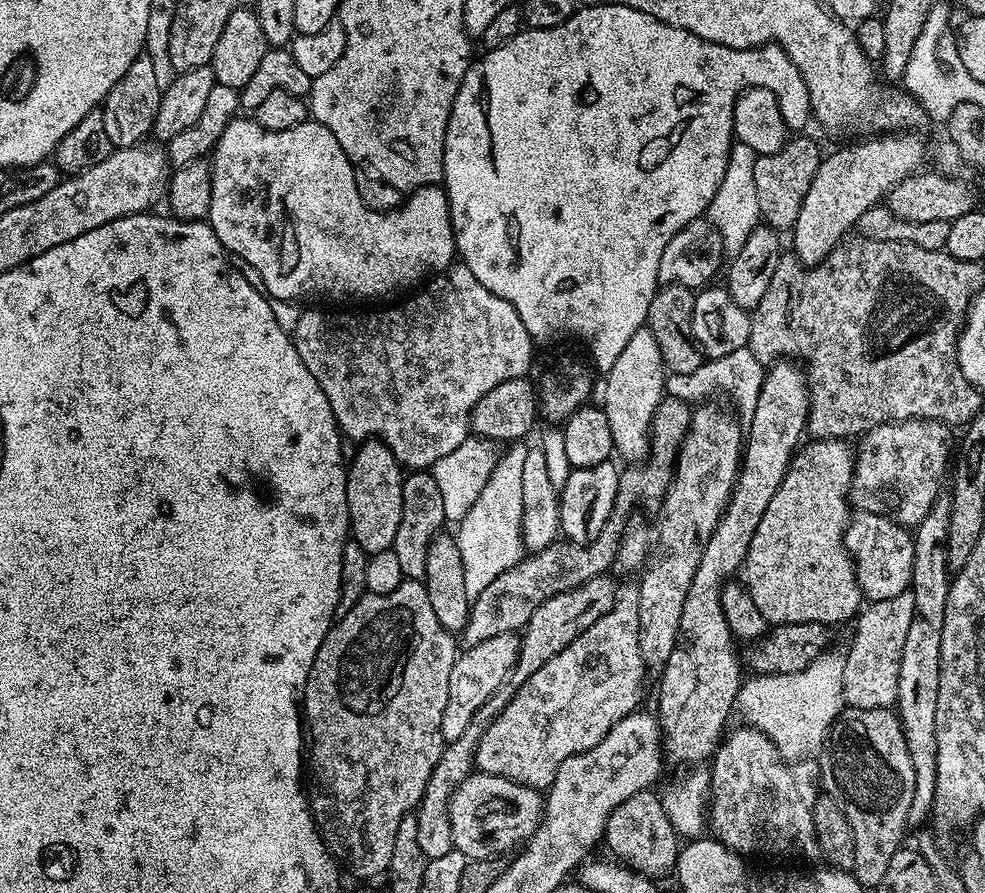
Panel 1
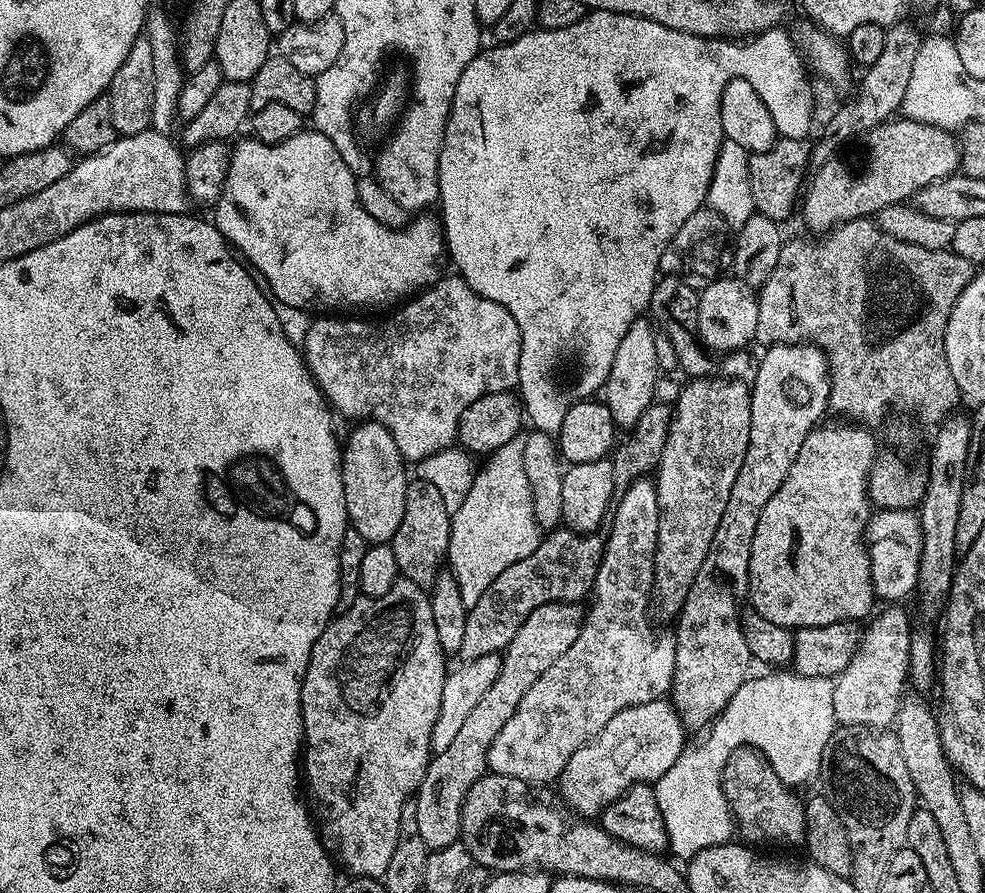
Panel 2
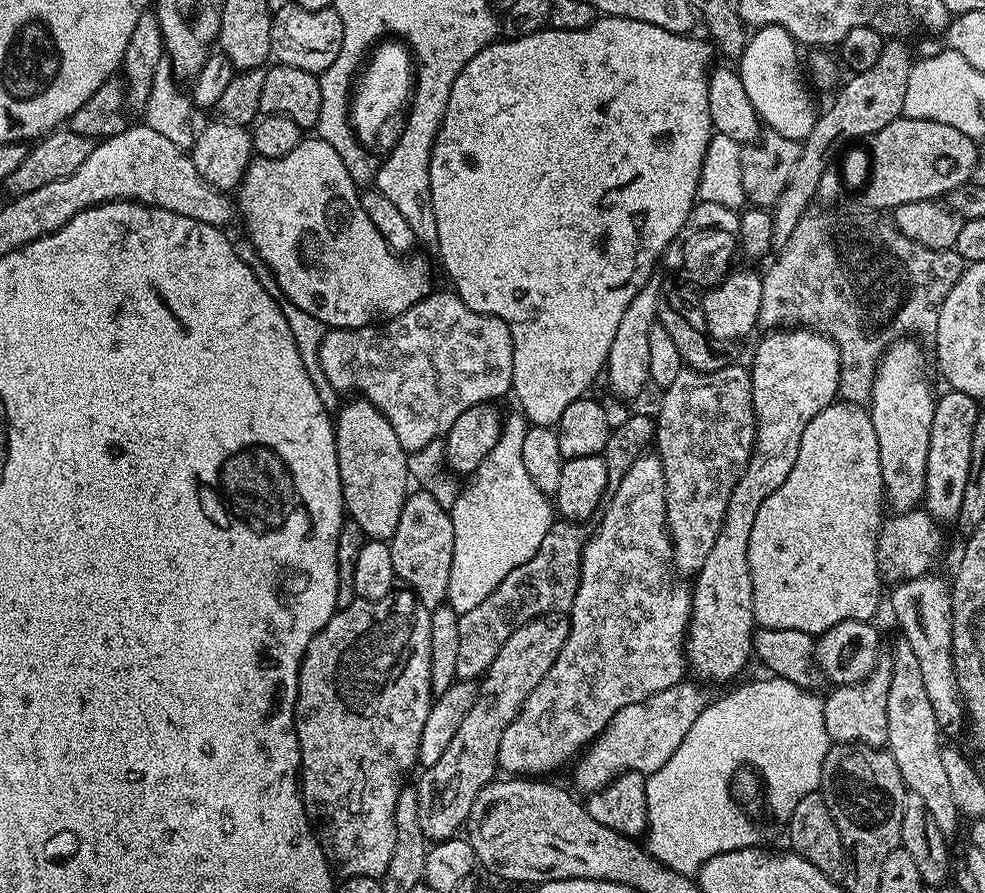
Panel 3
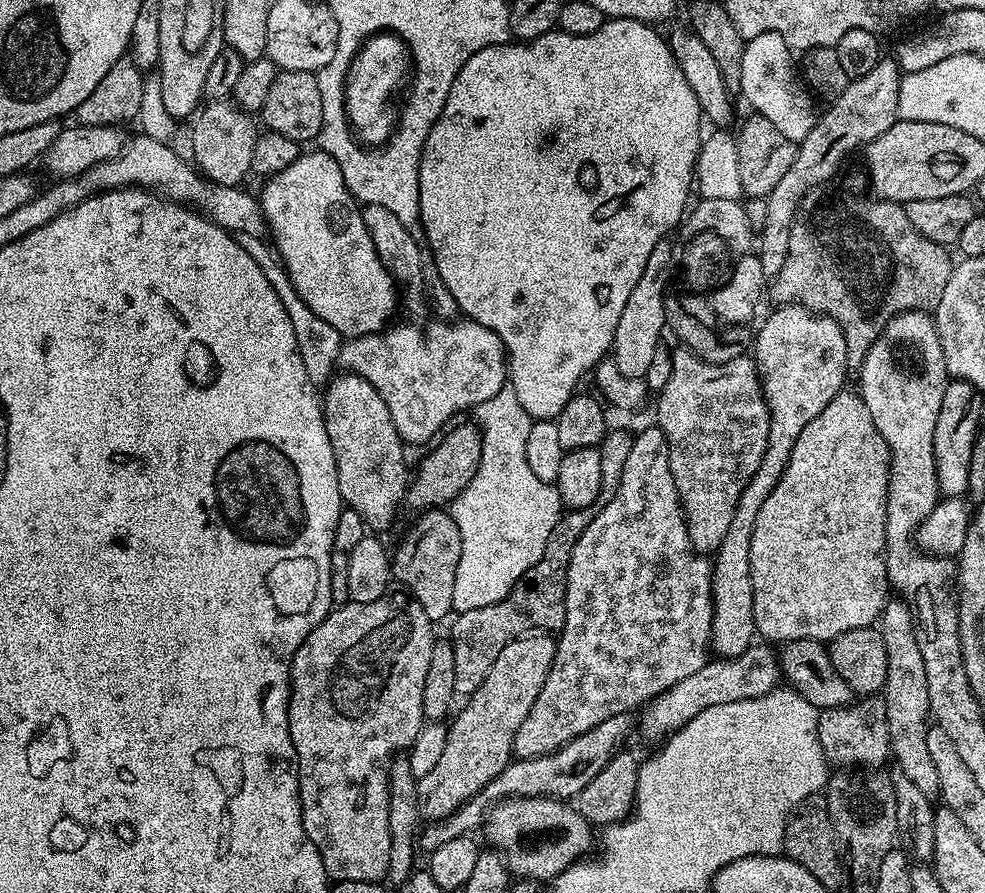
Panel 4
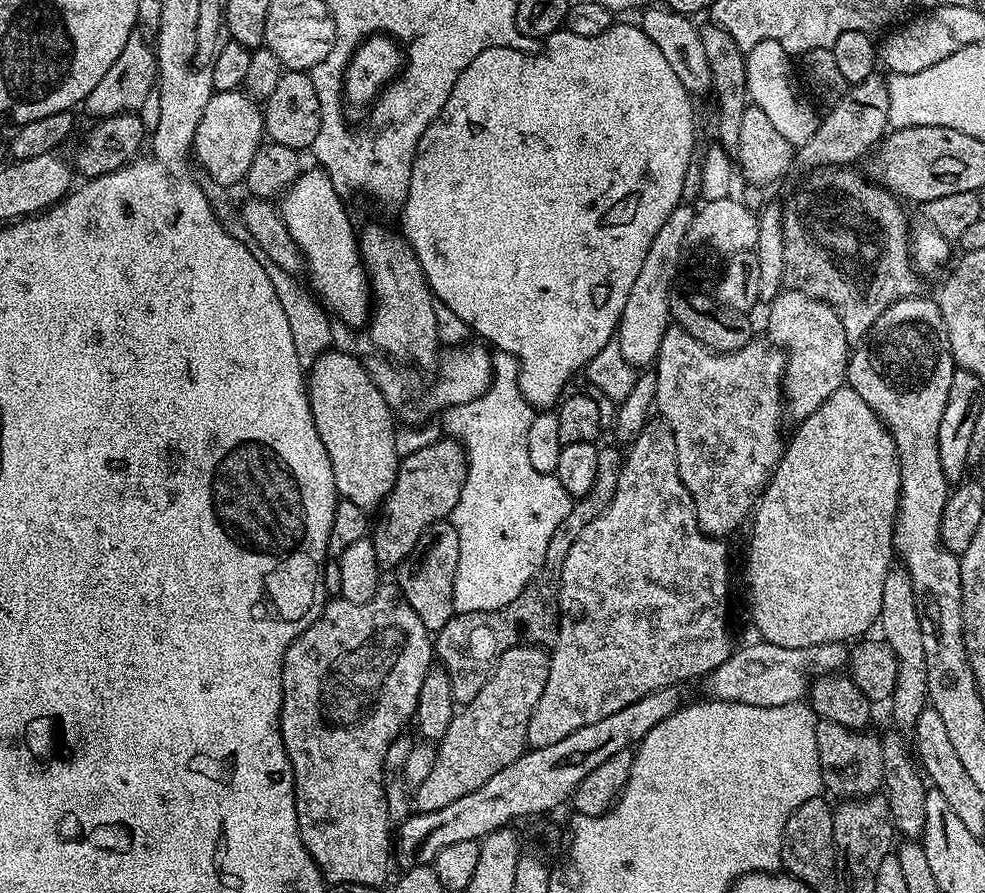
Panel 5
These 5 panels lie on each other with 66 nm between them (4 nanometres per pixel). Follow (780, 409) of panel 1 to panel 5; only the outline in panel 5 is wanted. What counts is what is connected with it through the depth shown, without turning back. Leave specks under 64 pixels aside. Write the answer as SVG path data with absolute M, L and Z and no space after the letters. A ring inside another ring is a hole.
M788 288L779 292L767 305L768 312L768 336L767 339L781 349L786 357L784 361L784 383L782 391L786 401L786 412L793 421L805 420L834 390L845 387L848 374L848 362L850 359L850 341L846 330L842 330L842 322L838 314L826 302L818 298L810 298L802 294L797 288Z

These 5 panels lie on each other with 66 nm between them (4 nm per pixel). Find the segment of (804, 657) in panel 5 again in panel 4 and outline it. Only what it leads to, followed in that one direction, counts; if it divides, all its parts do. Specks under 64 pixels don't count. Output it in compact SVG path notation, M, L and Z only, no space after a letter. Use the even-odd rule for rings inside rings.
M756 642L738 656L709 659L702 670L690 674L690 678L682 678L678 686L670 686L670 690L658 694L639 713L641 716L640 720L638 716L638 732L648 740L660 742L686 726L690 718L698 718L702 710L710 710L710 706L726 706L726 702L753 700L776 691L782 680L780 662L775 651L771 652L763 646L768 647Z

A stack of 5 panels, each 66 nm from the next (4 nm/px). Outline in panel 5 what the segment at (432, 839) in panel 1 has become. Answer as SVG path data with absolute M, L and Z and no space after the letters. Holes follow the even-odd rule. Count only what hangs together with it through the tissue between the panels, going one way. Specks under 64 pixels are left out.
M519 644L496 659L496 666L482 690L457 711L450 722L450 730L438 741L430 775L414 790L416 812L450 806L450 802L478 790L478 786L494 778L498 770L510 766L514 758L526 751L530 714L534 714L542 690L546 690L546 678L550 678L550 656L543 647Z

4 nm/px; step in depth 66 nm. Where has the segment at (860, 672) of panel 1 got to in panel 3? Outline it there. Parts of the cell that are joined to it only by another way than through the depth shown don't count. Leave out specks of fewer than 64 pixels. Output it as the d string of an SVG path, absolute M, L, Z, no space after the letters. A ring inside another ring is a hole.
M882 658L875 670L861 684L841 684L823 697L824 717L829 741L837 744L865 744L871 748L884 748L886 734L886 694L890 694L892 661Z

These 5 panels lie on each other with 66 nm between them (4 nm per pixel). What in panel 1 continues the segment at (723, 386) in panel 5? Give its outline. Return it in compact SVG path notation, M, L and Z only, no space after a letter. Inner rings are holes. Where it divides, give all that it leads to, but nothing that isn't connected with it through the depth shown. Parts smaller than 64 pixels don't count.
M716 402L701 403L692 413L688 433L676 459L676 471L672 473L668 493L658 509L660 521L656 524L656 532L654 528L654 557L643 569L640 589L634 592L638 602L638 646L648 670L663 670L670 650L674 650L682 602L686 602L704 545L720 521L720 513L728 505L742 459L742 432L736 429L733 413L723 412L712 403Z

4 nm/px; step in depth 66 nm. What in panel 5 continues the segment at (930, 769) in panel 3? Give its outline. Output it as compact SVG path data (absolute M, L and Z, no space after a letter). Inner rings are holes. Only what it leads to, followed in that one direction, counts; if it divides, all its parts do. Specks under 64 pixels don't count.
M894 566L886 574L886 583L882 586L882 610L878 621L878 632L884 643L890 646L890 650L894 650L894 658L898 658L898 682L894 686L894 694L890 701L892 720L896 723L893 725L900 730L911 730L918 722L918 714L922 714L922 710L926 707L928 679L926 678L926 653L922 647L922 622L918 618L914 582L910 582L910 574L903 566Z

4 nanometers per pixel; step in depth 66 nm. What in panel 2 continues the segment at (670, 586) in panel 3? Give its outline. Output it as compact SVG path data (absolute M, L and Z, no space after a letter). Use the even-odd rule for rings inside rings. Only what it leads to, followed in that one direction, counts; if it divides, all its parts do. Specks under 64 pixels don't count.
M651 479L633 480L627 490L619 493L610 516L612 529L606 532L604 557L600 559L598 574L592 582L592 609L587 609L578 638L574 638L574 646L570 646L570 650L566 650L566 654L562 654L562 658L558 658L558 662L554 662L554 666L526 690L526 694L522 694L522 702L518 702L518 710L514 710L510 722L506 722L506 726L498 730L498 738L490 742L488 767L495 775L518 778L527 784L555 785L566 762L570 762L570 754L593 740L616 712L642 702L659 700L671 693L676 638L671 631L656 633L648 617L648 608L650 612L653 603L659 513L656 485Z

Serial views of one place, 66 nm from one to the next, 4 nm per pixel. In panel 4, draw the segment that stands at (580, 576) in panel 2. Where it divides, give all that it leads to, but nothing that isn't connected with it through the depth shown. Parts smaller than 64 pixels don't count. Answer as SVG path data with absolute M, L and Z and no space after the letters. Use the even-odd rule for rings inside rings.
M595 507L574 508L565 511L550 534L550 542L546 542L546 550L542 550L542 558L534 566L530 566L530 570L526 570L524 577L510 590L510 594L506 594L506 598L502 598L502 602L494 602L494 606L478 606L478 610L466 610L451 621L451 624L453 623L450 639L454 650L454 690L457 697L467 698L472 695L474 690L478 690L478 686L482 686L486 674L490 674L490 666L494 666L494 658L498 658L498 654L502 654L502 646L514 642L519 636L526 636L537 630L563 628L570 554L574 550L578 538L586 530L586 526L590 526L590 522L596 517L596 513Z

